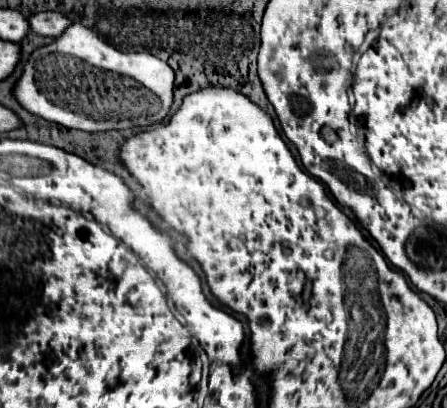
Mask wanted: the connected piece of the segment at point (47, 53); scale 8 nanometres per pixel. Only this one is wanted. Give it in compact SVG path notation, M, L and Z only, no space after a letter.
M74 23L54 43L44 45L32 53L24 65L22 79L16 85L16 99L30 113L80 131L110 131L110 129L136 129L162 123L174 103L174 79L176 73L168 63L150 53L122 53L104 43L92 29Z

